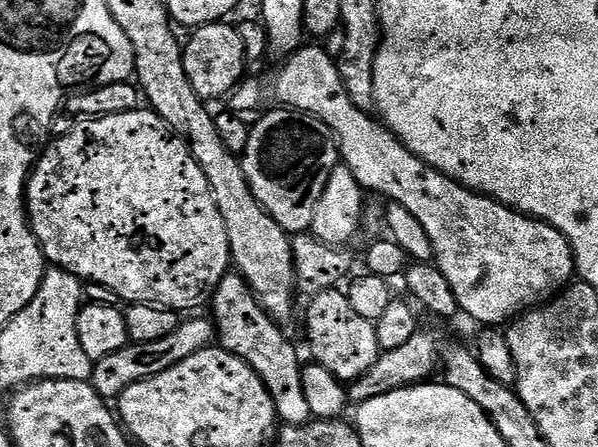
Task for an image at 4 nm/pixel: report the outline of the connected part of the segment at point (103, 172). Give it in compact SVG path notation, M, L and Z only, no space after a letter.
M137 109L130 113L114 113L113 115L102 115L99 117L84 117L73 126L70 133L65 135L57 135L39 152L36 165L32 168L32 173L28 177L28 185L26 188L26 206L28 208L28 224L32 227L32 232L35 233L36 239L40 243L40 248L44 254L45 260L51 266L61 267L64 271L68 271L72 275L76 275L82 281L91 281L102 285L106 289L110 289L114 293L118 293L118 297L125 304L131 305L134 303L151 303L157 307L167 307L177 313L192 313L195 307L200 307L211 300L213 293L216 292L216 286L224 279L224 276L229 274L230 264L232 263L232 250L228 244L226 237L226 225L222 221L222 213L218 213L218 205L212 196L210 185L206 181L206 173L202 173L202 169L198 165L198 161L194 161L194 157L190 153L190 149L184 144L183 139L170 130L166 125L166 121L162 121L162 117L158 117L156 112L151 109Z

